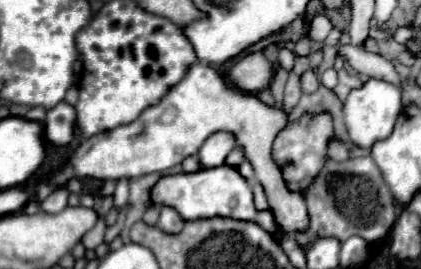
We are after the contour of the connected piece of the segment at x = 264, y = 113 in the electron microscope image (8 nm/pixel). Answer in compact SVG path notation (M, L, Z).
M197 62L159 104L143 110L137 120L81 140L75 154L61 168L51 172L45 180L37 184L35 198L43 202L57 186L67 184L71 178L133 180L151 172L169 170L171 166L181 164L187 156L197 154L203 140L221 130L233 134L237 146L243 148L245 158L251 162L257 180L265 188L273 218L283 228L283 232L307 232L309 216L305 200L301 194L285 188L281 172L271 160L271 144L285 124L285 112L265 106L255 94L243 94L235 86L227 84L217 70Z

